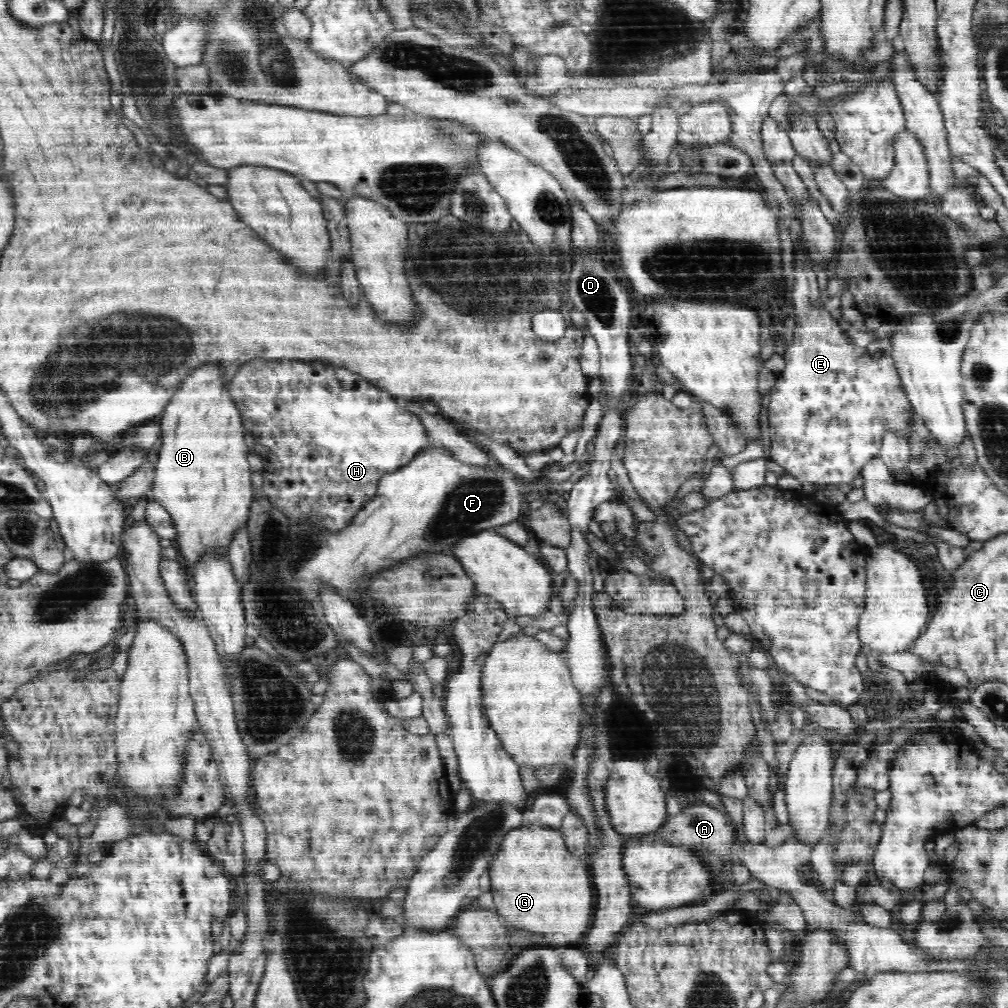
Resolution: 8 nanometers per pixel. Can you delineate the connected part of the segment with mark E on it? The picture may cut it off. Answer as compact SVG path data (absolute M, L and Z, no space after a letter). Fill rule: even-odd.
M803 237L793 252L793 305L796 330L793 330L794 346L782 350L786 361L784 370L777 374L774 386L765 401L768 408L771 460L805 485L825 484L829 487L845 482L851 483L860 476L862 466L881 450L882 437L890 429L906 434L912 418L911 402L900 388L900 377L893 356L872 360L864 348L850 344L848 336L838 328L830 314L819 306L820 288L816 281L816 270L806 253Z

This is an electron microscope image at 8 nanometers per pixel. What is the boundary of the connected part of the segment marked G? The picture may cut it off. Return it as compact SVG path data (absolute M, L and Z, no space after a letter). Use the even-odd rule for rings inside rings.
M527 823L510 830L502 839L501 845L490 861L490 882L494 906L500 916L506 916L508 924L514 928L526 928L538 934L556 934L582 936L592 922L594 894L588 866L576 864L573 851L565 845L564 834L559 829L542 827L540 824Z

